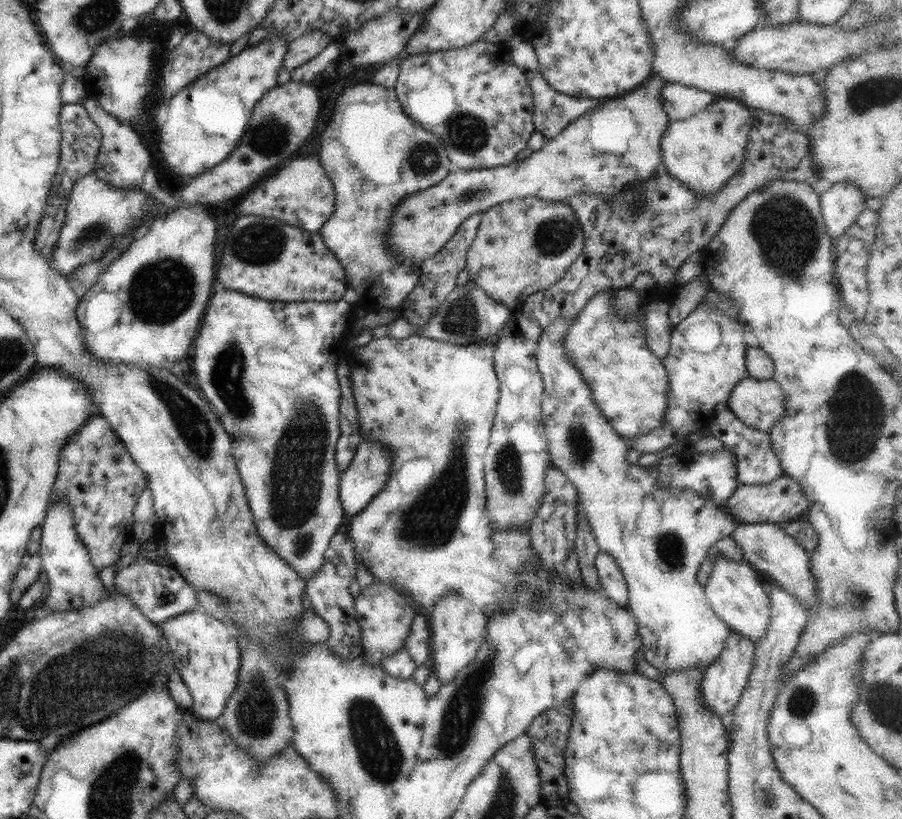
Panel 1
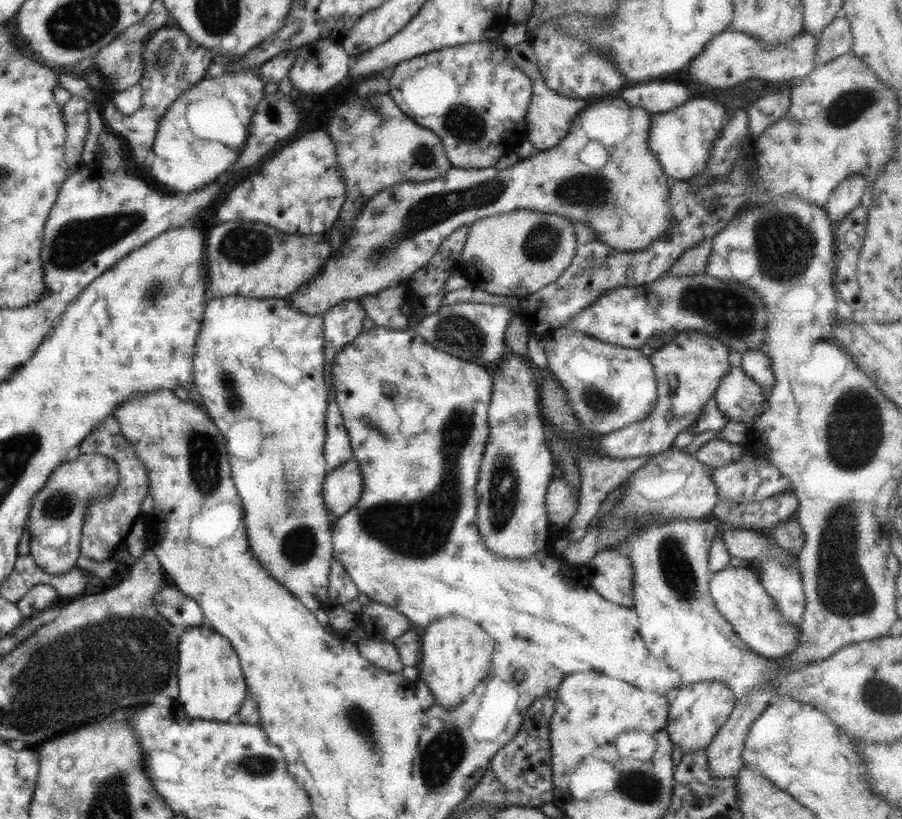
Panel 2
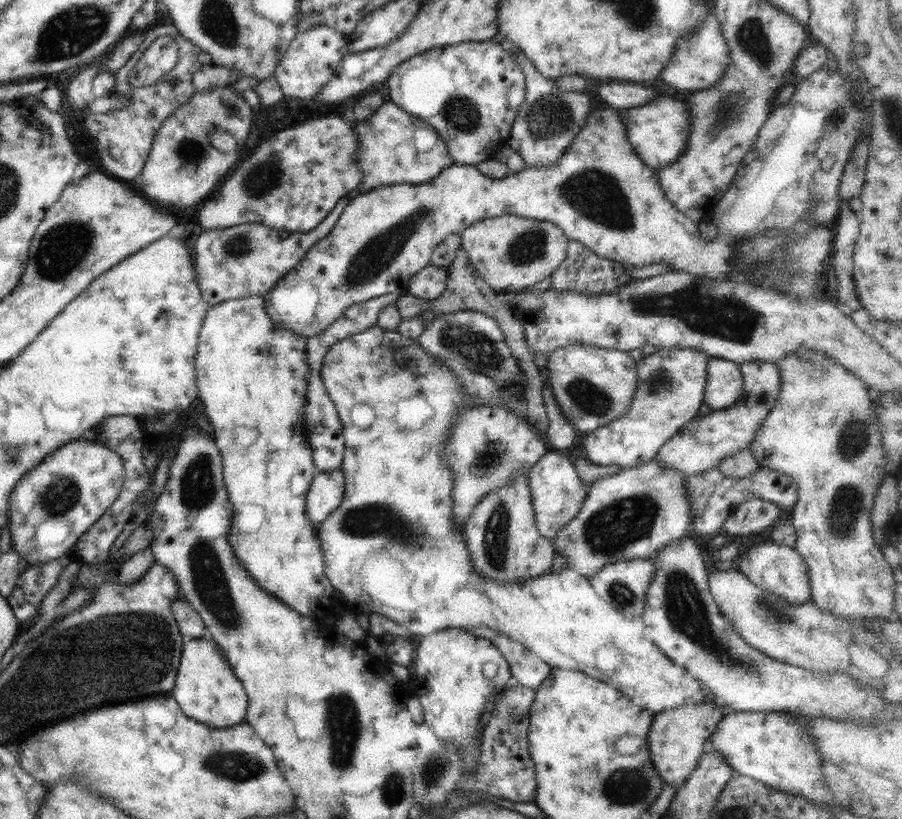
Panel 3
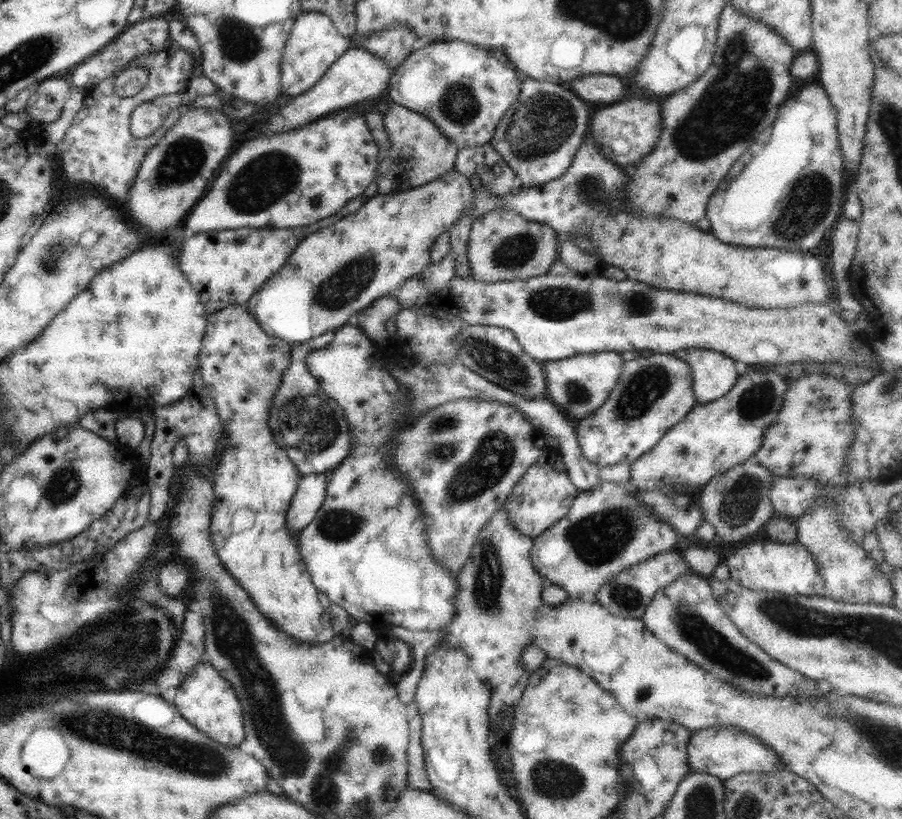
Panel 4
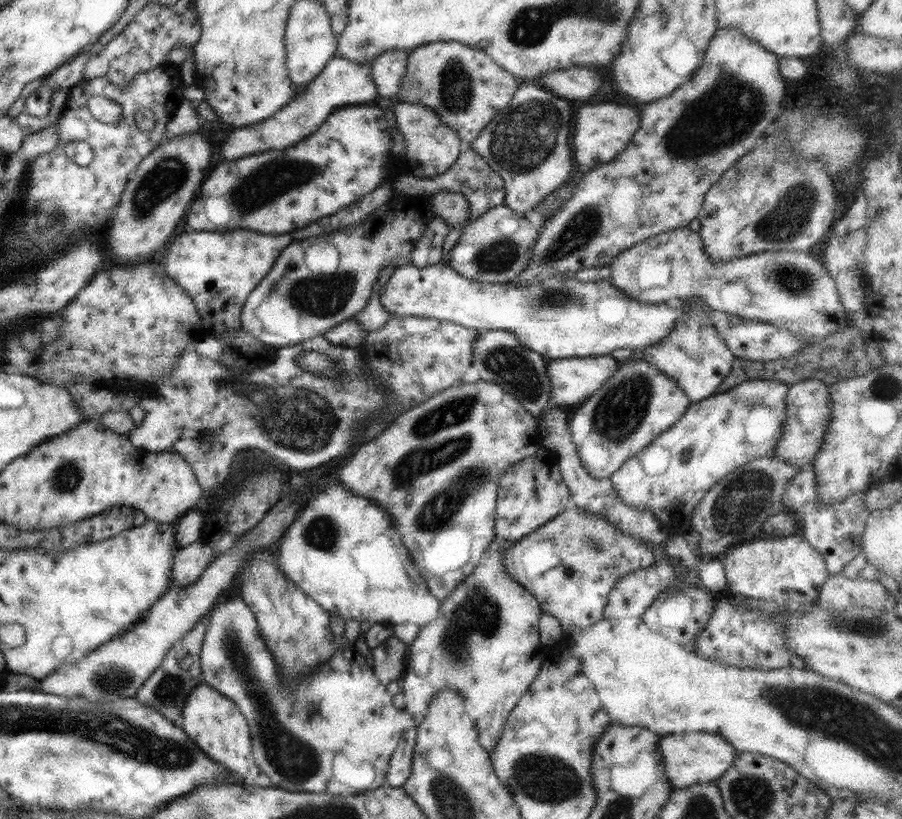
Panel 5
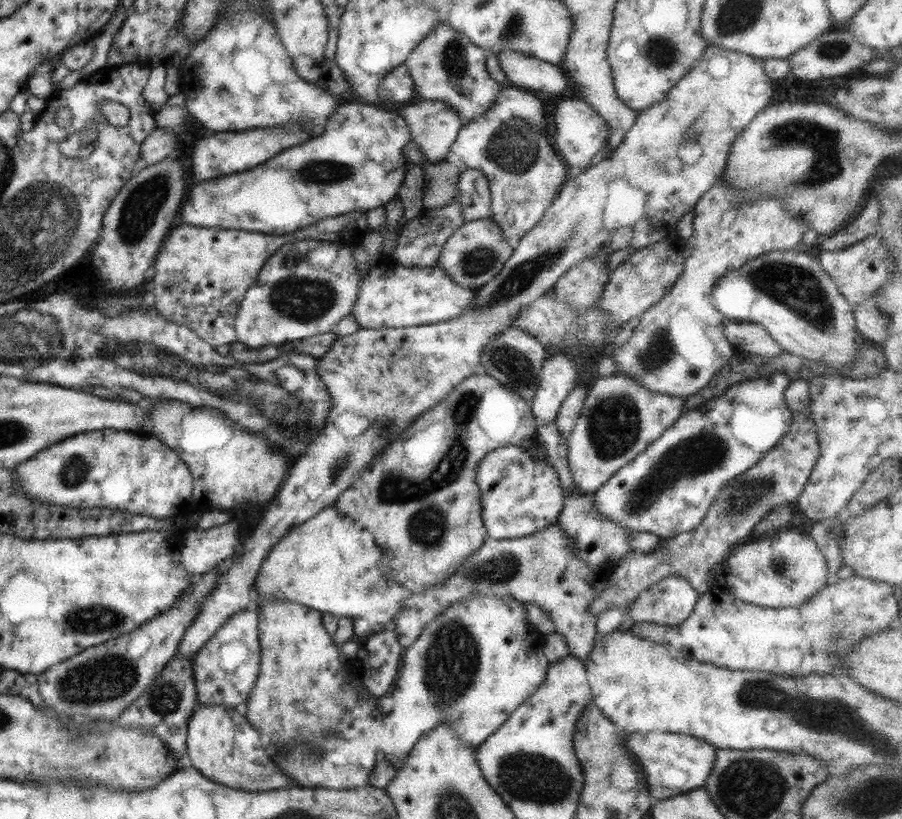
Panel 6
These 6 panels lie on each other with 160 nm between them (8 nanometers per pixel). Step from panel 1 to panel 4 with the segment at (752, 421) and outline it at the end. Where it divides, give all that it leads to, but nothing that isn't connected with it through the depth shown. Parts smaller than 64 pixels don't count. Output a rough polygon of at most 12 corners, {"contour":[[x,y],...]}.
{"contour":[[686,348],[698,403],[724,396],[738,380],[735,360]]}

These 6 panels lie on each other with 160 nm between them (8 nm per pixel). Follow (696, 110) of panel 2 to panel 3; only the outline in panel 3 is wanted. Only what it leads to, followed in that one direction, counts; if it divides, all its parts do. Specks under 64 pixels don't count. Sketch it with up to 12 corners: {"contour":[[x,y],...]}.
{"contour":[[656,98],[621,113],[638,158],[660,170],[685,154],[691,113]]}

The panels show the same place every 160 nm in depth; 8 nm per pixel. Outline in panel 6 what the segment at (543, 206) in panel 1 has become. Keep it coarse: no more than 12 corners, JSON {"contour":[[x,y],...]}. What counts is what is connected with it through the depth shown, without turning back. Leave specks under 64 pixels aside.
{"contour":[[492,217],[464,222],[436,266],[464,288],[501,272],[515,243]]}

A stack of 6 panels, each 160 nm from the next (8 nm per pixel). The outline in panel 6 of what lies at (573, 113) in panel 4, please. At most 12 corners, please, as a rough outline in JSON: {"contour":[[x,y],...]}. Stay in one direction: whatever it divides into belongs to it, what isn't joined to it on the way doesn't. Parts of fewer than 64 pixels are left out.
{"contour":[[505,85],[450,148],[515,243],[572,170],[546,104]]}

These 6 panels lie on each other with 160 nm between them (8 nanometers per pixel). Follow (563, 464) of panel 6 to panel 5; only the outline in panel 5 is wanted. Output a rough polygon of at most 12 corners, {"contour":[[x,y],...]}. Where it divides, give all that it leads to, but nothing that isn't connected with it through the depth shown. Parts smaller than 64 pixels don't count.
{"contour":[[484,330],[472,367],[534,415],[550,406],[548,359]]}

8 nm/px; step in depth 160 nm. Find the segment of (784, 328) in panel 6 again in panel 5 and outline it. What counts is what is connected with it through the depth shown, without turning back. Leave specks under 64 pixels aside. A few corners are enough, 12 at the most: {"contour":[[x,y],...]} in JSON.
{"contour":[[682,225],[623,250],[634,300],[696,298],[811,344],[852,324],[807,251],[715,262]]}

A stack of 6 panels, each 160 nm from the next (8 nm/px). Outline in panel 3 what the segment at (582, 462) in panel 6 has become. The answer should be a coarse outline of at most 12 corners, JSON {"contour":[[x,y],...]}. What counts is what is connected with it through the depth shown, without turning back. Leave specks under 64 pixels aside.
{"contour":[[698,349],[635,362],[633,403],[587,432],[592,463],[639,467],[695,418],[707,362]]}

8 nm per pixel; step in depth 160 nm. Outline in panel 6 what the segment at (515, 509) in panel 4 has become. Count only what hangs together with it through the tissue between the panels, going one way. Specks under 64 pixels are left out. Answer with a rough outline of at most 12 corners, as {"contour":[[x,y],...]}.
{"contour":[[514,445],[479,462],[487,536],[530,536],[566,499],[554,467]]}

